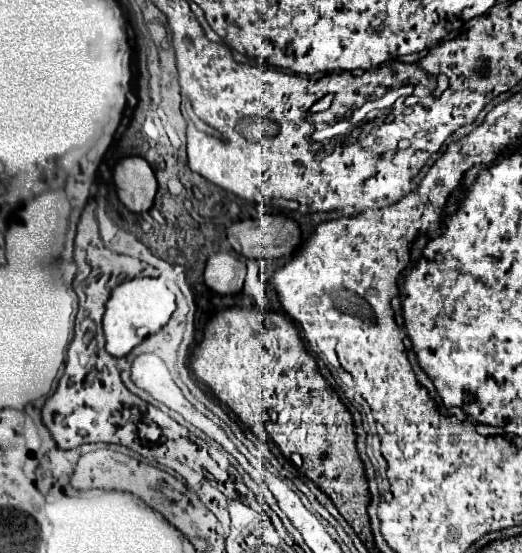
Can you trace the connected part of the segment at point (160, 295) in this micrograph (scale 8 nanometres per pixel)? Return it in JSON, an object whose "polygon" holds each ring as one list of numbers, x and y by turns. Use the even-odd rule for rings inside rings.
{"polygon":[[132,278,112,290,104,312,104,336,106,352,110,356,126,356,146,336,158,332,176,310,174,294,158,278]]}

